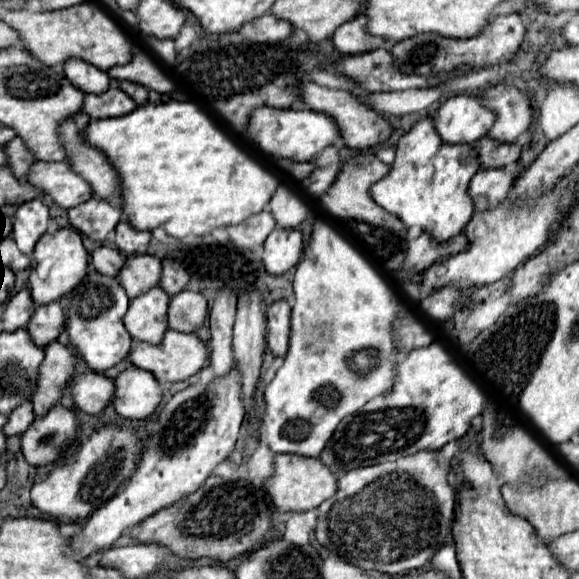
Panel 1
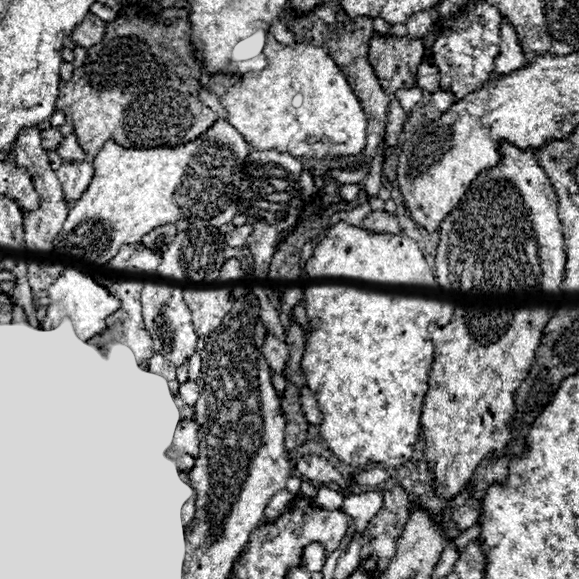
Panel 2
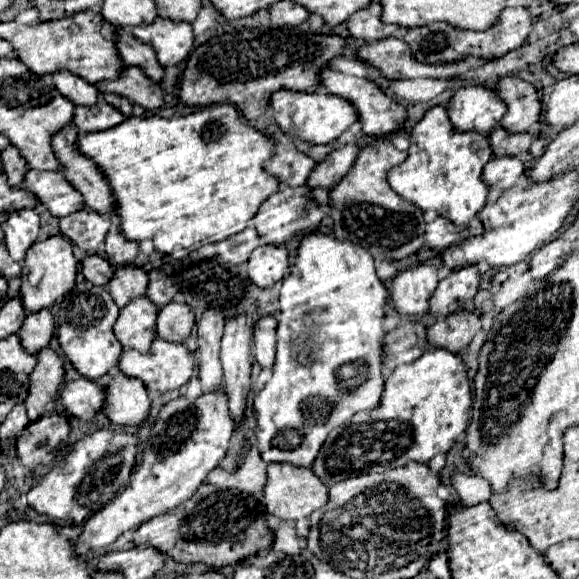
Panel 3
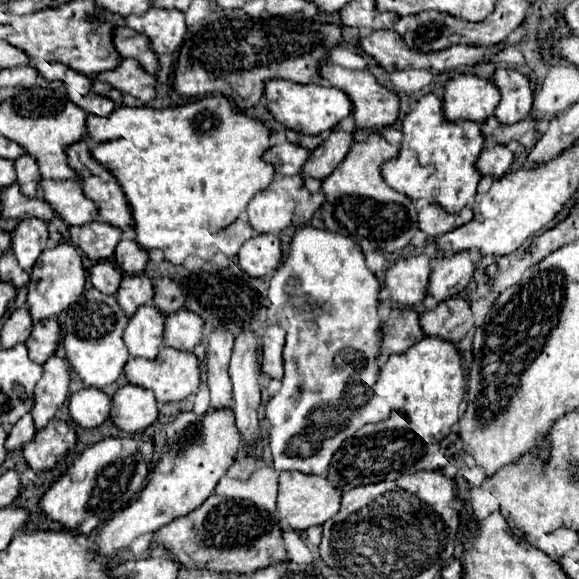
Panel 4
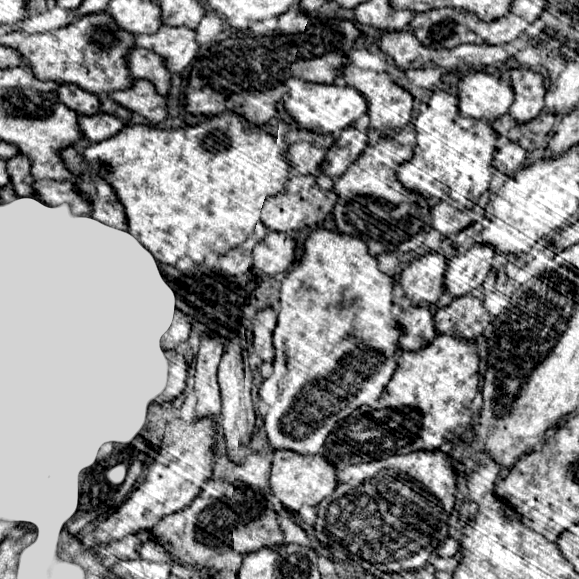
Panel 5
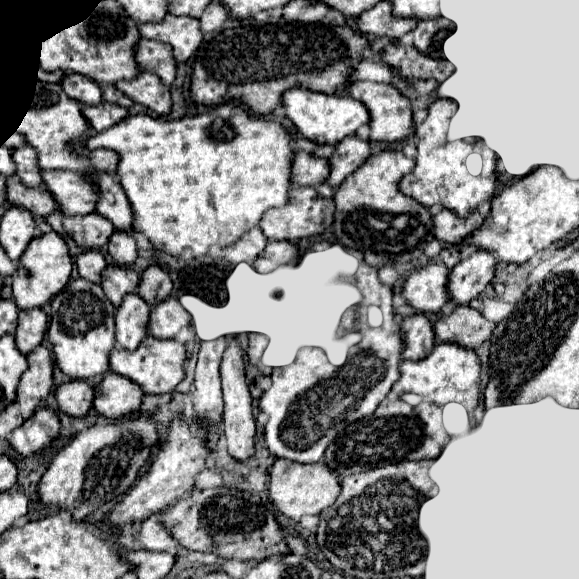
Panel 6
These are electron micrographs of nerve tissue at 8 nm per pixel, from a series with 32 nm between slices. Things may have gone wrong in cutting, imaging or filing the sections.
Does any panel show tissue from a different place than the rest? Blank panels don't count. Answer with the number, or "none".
2

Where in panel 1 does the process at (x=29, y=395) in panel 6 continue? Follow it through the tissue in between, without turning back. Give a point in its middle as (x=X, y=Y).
(x=58, y=369)

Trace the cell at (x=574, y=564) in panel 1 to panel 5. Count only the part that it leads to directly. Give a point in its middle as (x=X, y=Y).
(x=577, y=545)

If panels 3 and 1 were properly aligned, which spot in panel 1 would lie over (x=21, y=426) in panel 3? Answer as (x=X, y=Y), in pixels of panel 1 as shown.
(x=26, y=421)

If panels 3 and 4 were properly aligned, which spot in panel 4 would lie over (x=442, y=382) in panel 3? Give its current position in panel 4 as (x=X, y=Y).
(x=432, y=373)

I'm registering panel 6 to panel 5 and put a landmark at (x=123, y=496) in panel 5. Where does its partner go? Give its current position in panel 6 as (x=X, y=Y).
(x=125, y=486)

